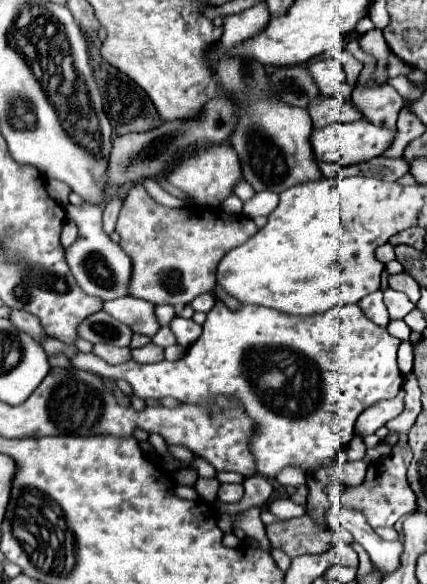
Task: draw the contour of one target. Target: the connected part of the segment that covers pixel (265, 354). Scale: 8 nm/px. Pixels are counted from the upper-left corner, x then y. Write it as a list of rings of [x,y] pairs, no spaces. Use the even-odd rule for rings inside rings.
[[[217,301],[207,313],[197,343],[173,363],[159,361],[153,365],[139,365],[129,361],[123,365],[109,365],[93,353],[77,353],[69,361],[75,369],[91,371],[103,379],[125,379],[141,399],[173,397],[181,403],[205,403],[217,393],[223,393],[243,401],[245,411],[249,411],[247,415],[257,421],[257,435],[251,441],[257,471],[259,475],[273,479],[285,467],[297,467],[305,473],[319,471],[331,465],[340,450],[347,451],[355,435],[357,417],[377,401],[393,399],[403,385],[403,375],[397,369],[397,349],[399,339],[389,339],[387,329],[369,321],[359,305],[339,305],[325,313],[293,317],[261,305],[245,305],[241,311],[233,313],[225,303]]]

